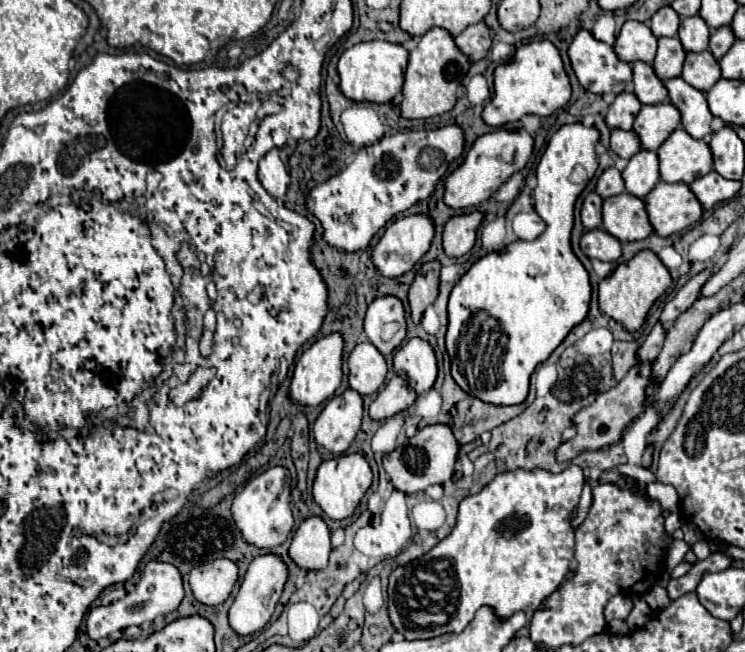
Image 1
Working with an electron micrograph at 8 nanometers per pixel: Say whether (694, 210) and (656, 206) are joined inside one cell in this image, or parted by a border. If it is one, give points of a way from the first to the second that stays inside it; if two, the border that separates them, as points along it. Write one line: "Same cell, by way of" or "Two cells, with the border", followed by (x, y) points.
Same cell, by way of (675, 203)

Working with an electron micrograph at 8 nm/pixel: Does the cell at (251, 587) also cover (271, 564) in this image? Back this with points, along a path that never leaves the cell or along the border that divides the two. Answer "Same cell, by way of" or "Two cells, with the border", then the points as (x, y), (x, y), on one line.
Same cell, by way of (258, 575)

